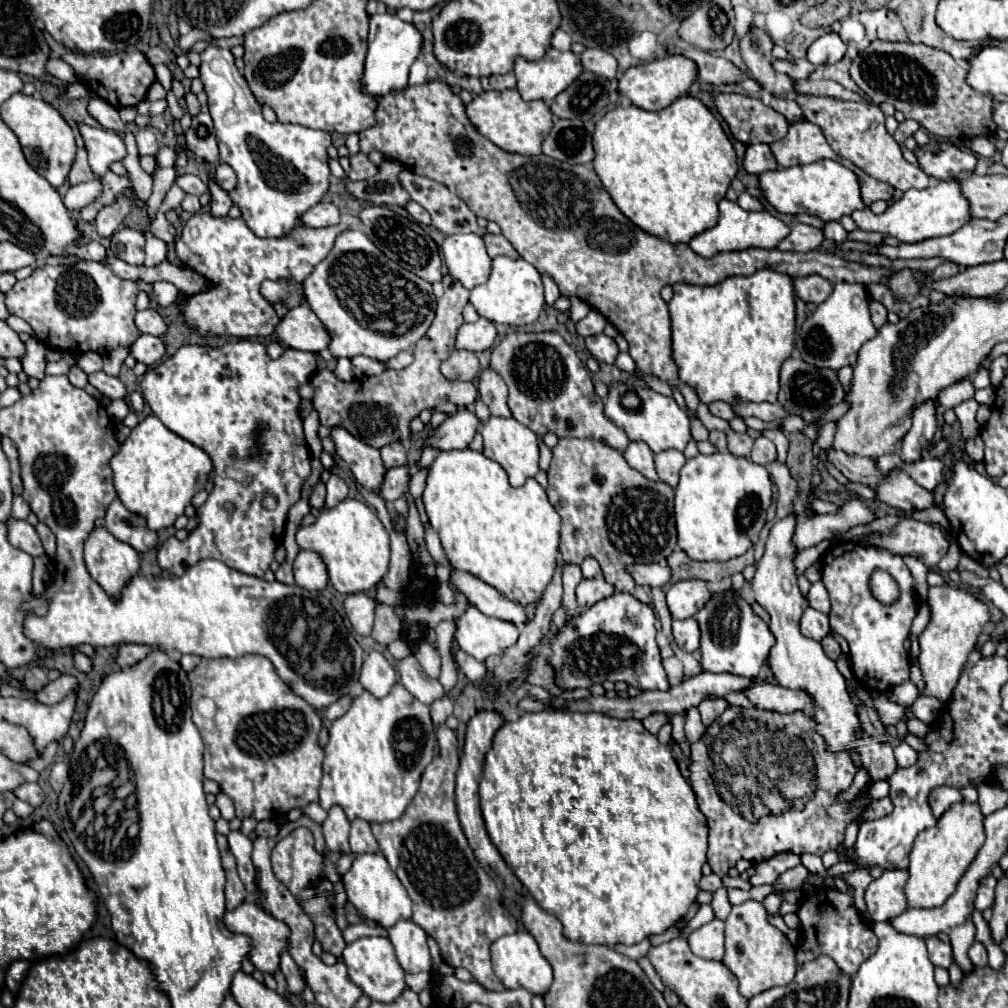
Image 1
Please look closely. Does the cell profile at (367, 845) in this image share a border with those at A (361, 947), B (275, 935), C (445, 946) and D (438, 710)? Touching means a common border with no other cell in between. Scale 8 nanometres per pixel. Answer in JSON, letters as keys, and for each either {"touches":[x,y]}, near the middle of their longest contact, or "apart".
{"A":"apart","B":"apart","C":{"touches":[374,836]},"D":"apart"}

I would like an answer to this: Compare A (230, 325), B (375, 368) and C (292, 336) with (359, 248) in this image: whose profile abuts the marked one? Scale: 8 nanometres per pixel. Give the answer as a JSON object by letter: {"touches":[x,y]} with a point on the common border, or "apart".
{"A":{"touches":[327,253]},"B":{"touches":[368,356]},"C":{"touches":[321,322]}}

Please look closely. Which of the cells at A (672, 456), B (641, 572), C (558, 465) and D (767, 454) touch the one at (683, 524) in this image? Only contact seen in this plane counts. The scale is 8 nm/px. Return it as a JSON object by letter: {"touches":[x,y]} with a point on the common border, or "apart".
{"A":{"touches":[679,473]},"B":"apart","C":{"touches":[674,517]},"D":{"touches":[757,463]}}

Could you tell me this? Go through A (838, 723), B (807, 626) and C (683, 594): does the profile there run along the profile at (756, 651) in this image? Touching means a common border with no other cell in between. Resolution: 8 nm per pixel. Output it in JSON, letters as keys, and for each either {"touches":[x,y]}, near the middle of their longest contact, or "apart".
{"A":{"touches":[773,643]},"B":"apart","C":{"touches":[703,605]}}

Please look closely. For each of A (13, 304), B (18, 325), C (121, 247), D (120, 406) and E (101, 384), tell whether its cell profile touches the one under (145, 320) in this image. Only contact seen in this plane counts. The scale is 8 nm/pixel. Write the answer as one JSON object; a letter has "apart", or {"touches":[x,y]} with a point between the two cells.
{"A":{"touches":[135,323]},"B":"apart","C":"apart","D":"apart","E":"apart"}

